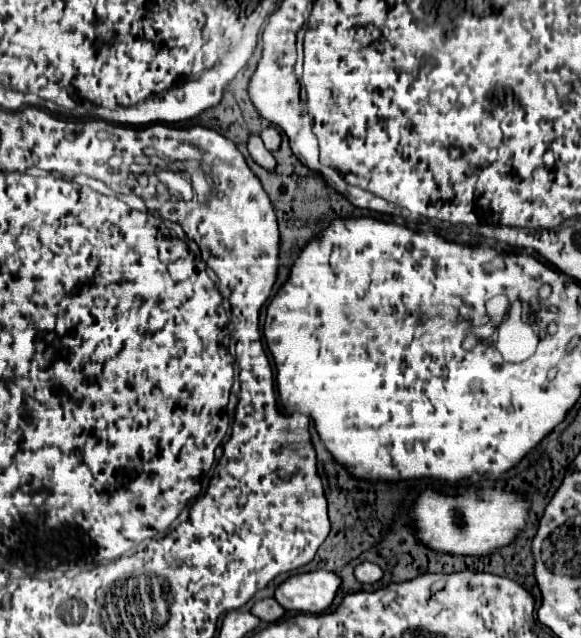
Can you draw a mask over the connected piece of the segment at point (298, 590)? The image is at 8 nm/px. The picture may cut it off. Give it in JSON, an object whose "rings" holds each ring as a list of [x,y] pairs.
{"rings":[[[327,570],[289,576],[275,590],[275,600],[285,610],[323,612],[331,606],[341,578]]]}

